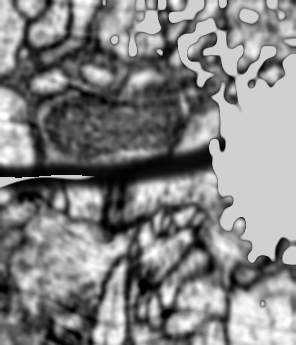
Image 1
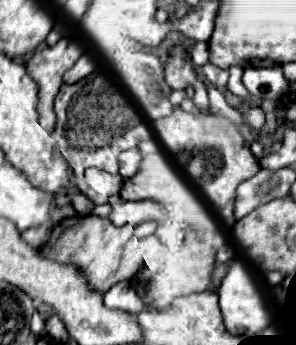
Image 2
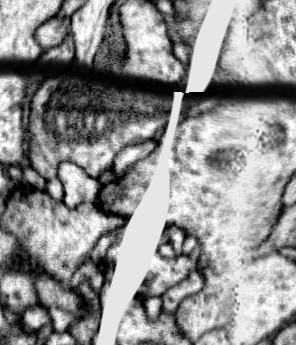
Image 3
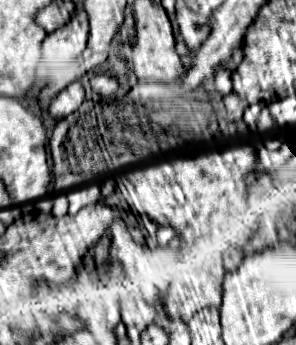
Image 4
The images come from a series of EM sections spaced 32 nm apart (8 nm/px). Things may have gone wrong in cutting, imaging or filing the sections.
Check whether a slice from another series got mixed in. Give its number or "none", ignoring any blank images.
none

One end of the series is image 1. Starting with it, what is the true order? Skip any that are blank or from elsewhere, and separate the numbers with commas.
1, 4, 3, 2

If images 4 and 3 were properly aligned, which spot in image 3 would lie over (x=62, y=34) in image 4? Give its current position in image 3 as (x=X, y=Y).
(x=54, y=53)

